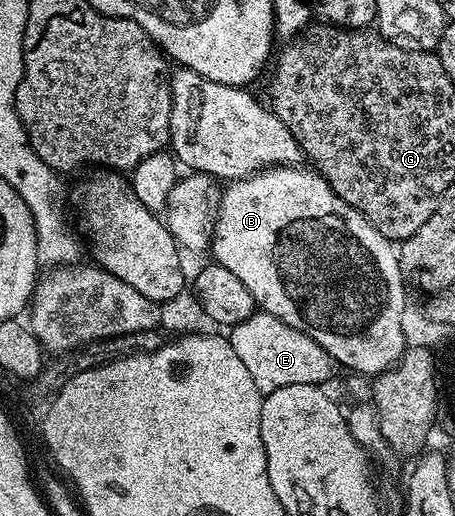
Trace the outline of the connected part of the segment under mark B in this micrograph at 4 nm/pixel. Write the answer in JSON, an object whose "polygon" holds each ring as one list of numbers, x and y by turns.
{"polygon":[[302,165,267,167,246,179,227,182,214,217,209,250,214,251,213,262,244,281,263,312,307,334,335,359,339,368,347,367,347,372,377,377,394,366,408,346,402,324,406,319,408,283,402,278,399,248,339,198,313,169]]}

